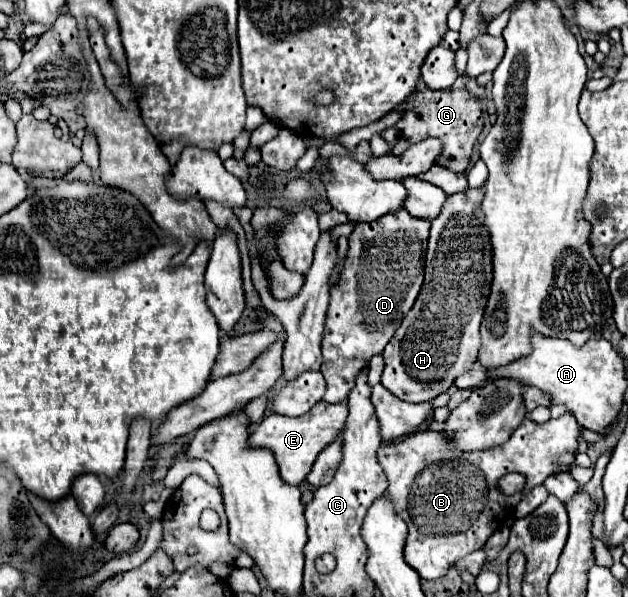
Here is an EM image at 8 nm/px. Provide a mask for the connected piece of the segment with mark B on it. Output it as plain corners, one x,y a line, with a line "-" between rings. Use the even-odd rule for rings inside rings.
565,413
563,417
549,419
543,425
525,417
507,443
487,451
455,451
441,433
431,429
381,445
377,461
389,481
387,495
409,527
403,551
405,561
419,573
421,579
431,581
443,577
451,565
467,557
471,551
481,549
503,525
507,513
511,517
515,505
533,487
543,485
547,477
559,471
571,469
579,439
579,423
571,413
-
511,471
523,473
526,484
520,493
507,497
497,489
497,479

